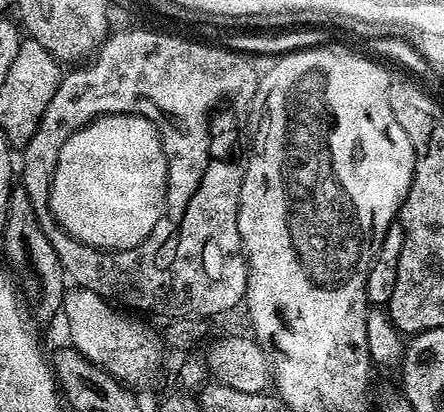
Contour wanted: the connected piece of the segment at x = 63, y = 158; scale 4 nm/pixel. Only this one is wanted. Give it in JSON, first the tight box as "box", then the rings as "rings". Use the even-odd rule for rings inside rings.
{"box":[48,111,169,252],"rings":[[[125,111],[98,116],[66,139],[49,189],[48,204],[58,225],[84,245],[109,252],[137,249],[166,213],[169,158],[164,139],[147,117]]]}

